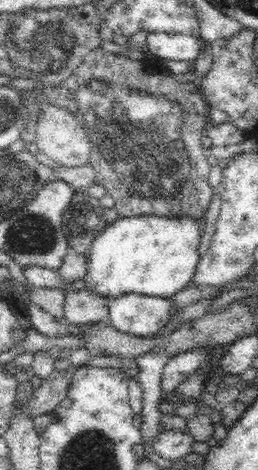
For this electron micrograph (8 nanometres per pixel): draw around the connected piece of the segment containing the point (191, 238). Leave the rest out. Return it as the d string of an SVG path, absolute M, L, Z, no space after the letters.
M132 216L119 217L107 224L91 241L90 253L86 255L88 273L84 277L86 290L96 292L108 299L127 293L139 293L152 297L172 297L182 291L193 279L200 259L198 246L202 237L198 220L188 216Z

